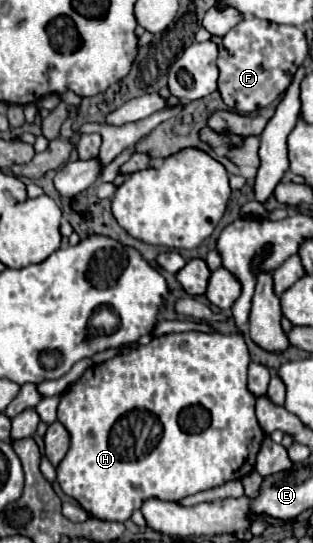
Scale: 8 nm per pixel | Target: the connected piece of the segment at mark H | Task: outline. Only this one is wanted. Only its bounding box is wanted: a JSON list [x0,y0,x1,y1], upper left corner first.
[57,331,263,521]

